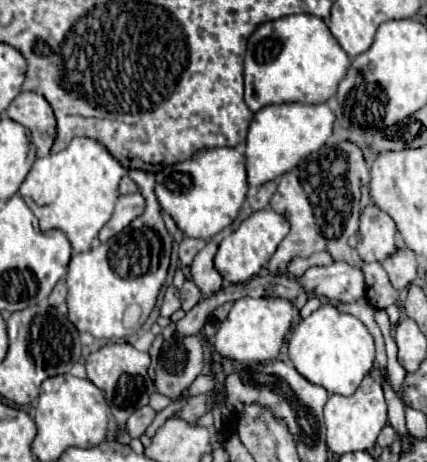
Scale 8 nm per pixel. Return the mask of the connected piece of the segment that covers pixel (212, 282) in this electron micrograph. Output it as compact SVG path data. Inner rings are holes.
M209 241L201 249L201 253L197 253L197 257L193 259L193 265L191 265L191 277L205 297L217 293L223 285L223 277L213 265L215 253L217 253L217 241Z

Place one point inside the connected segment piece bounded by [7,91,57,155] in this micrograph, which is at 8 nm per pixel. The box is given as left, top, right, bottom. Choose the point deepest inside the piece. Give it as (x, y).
(31, 110)

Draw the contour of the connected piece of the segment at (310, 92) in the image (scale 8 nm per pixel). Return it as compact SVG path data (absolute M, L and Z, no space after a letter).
M299 13L267 21L247 41L245 53L245 103L251 111L275 103L327 103L345 77L351 61L339 47L323 19Z

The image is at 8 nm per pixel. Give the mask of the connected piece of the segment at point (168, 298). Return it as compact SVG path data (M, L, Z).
M167 287L167 291L165 291L165 301L163 301L163 305L161 305L161 315L163 315L163 317L171 317L179 307L181 307L179 291L177 291L175 287Z

